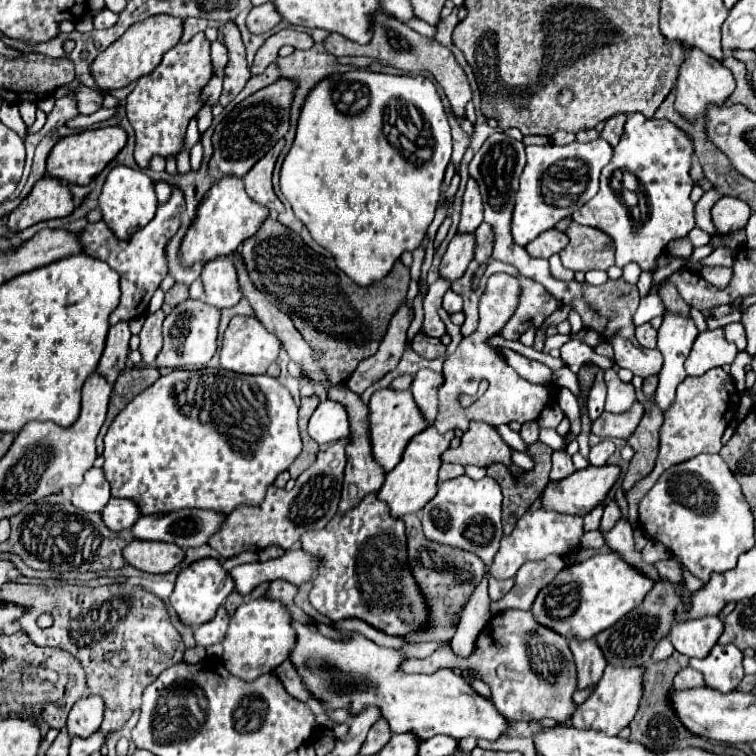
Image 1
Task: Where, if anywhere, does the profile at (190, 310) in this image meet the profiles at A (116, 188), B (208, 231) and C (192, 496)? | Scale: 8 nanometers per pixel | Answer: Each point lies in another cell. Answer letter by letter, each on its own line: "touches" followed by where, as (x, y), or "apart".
A: apart
B: apart
C: touches (189, 366)

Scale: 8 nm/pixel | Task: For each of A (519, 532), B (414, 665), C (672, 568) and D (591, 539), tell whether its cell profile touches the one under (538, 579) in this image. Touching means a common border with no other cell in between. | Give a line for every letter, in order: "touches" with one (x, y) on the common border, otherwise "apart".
A: touches (538, 559)
B: touches (512, 608)
C: apart
D: apart

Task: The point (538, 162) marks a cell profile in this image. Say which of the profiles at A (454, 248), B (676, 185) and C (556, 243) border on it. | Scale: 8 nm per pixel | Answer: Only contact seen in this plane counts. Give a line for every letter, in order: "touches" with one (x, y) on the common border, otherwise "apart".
A: apart
B: touches (598, 184)
C: touches (538, 236)

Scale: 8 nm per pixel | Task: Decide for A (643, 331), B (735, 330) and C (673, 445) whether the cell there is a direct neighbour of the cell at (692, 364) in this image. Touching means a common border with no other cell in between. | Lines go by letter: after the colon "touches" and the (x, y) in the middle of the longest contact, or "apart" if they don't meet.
A: apart
B: touches (730, 340)
C: touches (704, 372)

